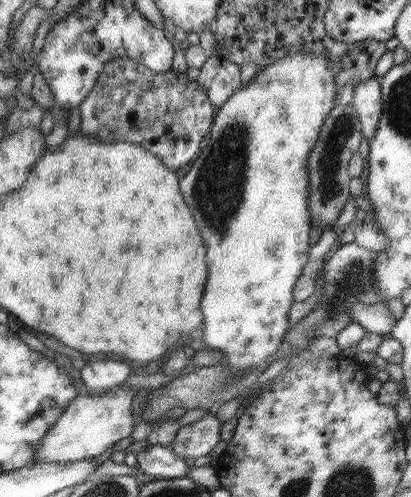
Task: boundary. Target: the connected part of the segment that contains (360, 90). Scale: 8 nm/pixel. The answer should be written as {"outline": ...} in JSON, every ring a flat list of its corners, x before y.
{"outline":[[371,78,357,83,354,86,352,102,352,106,358,111,358,117,362,118,363,136,371,140,375,137,375,131,379,125,381,113,383,113,379,78]]}

